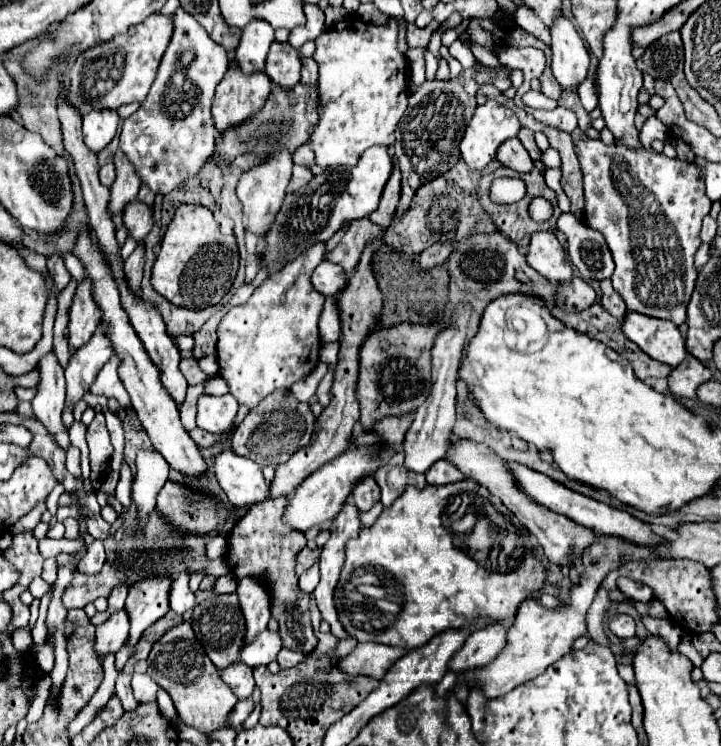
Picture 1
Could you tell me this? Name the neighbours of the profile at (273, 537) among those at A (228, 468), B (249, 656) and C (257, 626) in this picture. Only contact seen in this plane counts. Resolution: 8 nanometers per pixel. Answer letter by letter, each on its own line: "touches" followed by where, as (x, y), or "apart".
A: touches (259, 502)
B: touches (280, 639)
C: touches (266, 591)

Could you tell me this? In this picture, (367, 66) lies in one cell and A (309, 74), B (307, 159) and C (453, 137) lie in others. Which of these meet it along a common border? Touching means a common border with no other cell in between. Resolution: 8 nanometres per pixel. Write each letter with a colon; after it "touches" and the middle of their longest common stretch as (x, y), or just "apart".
A: touches (317, 67)
B: touches (313, 153)
C: touches (401, 116)

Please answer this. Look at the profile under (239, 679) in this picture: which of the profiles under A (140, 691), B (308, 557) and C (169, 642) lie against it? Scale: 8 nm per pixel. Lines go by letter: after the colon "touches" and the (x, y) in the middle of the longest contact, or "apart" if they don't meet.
A: apart
B: apart
C: touches (228, 686)

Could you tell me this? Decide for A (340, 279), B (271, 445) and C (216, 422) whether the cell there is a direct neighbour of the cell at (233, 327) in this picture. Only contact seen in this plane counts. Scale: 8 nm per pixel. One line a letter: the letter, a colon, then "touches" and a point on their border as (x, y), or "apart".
A: touches (312, 283)
B: touches (269, 395)
C: touches (234, 397)

